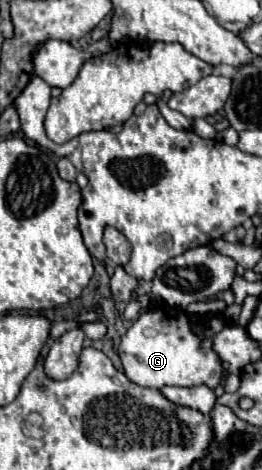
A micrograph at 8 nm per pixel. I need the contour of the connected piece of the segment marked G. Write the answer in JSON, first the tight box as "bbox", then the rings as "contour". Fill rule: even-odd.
{"bbox":[119,306,225,388],"contour":[[[153,306],[145,310],[139,320],[125,332],[119,344],[119,358],[125,370],[125,376],[135,382],[137,386],[157,388],[163,386],[199,386],[205,384],[215,388],[221,382],[221,360],[211,350],[211,336],[225,326],[223,316],[209,316],[205,320],[205,338],[199,338],[191,332],[187,312],[179,308],[167,306]]]}

